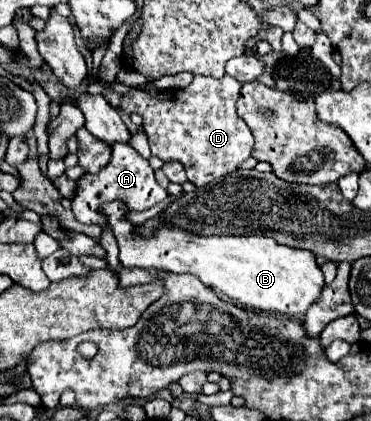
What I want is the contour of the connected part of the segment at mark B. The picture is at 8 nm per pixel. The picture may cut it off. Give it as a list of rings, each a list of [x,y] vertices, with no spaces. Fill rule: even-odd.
[[[121,201],[103,205],[103,213],[109,217],[107,223],[117,237],[119,261],[123,267],[189,273],[199,277],[207,287],[225,295],[227,299],[239,301],[243,307],[287,317],[301,317],[315,301],[319,301],[325,287],[323,271],[311,251],[279,245],[273,237],[197,237],[163,225],[151,239],[145,239],[133,237],[133,225],[125,219],[127,209]]]

